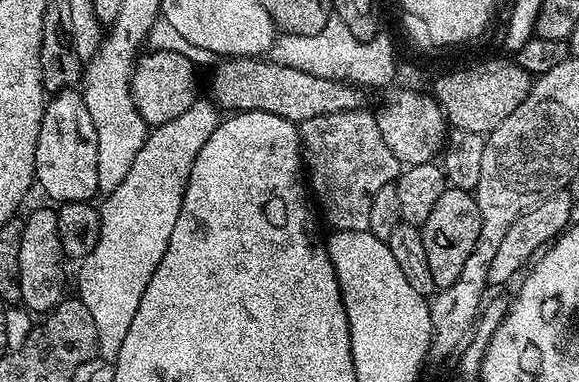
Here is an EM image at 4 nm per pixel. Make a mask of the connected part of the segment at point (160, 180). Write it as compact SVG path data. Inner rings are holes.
M197 99L182 115L155 126L130 171L115 182L116 190L99 206L102 231L98 247L79 262L80 274L76 277L78 300L86 303L86 311L98 327L99 360L115 362L118 351L122 351L130 319L134 319L134 311L138 311L138 303L142 303L142 295L146 295L146 287L154 279L162 255L166 255L170 235L174 235L194 159L221 120L221 110L211 100Z

